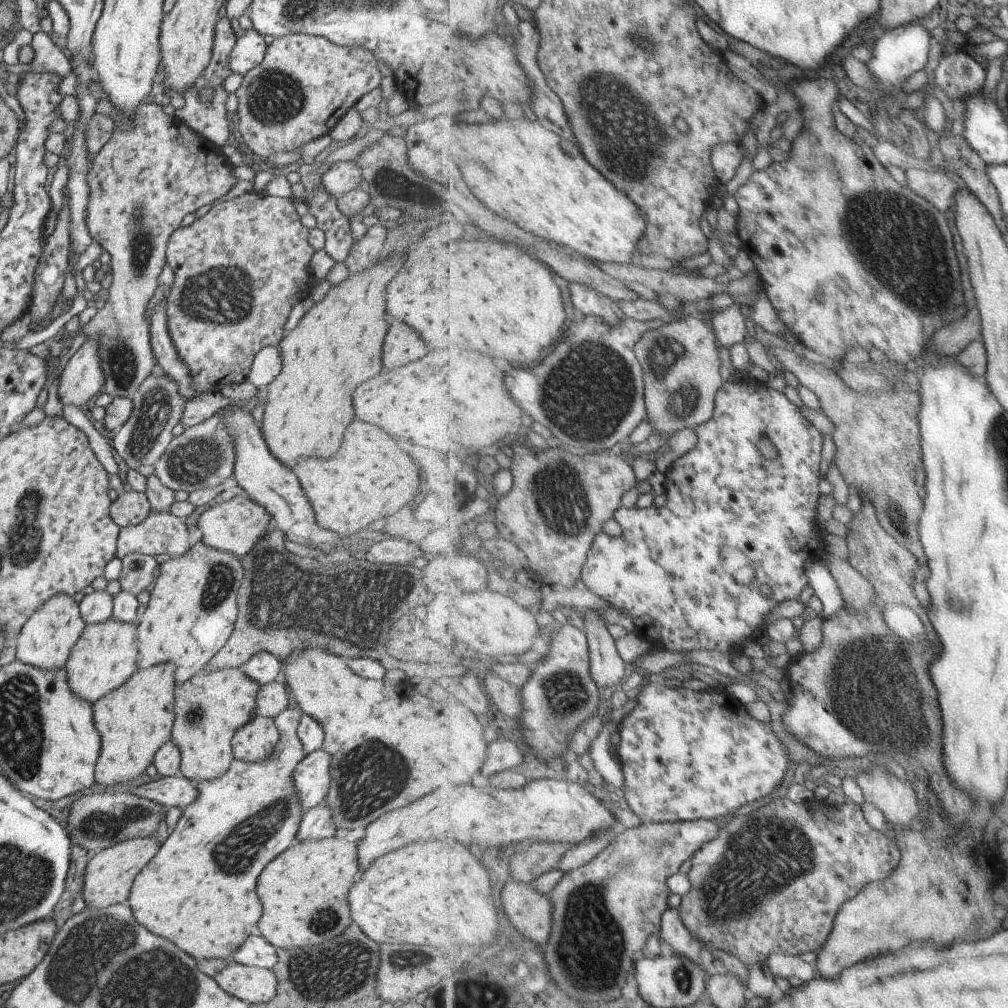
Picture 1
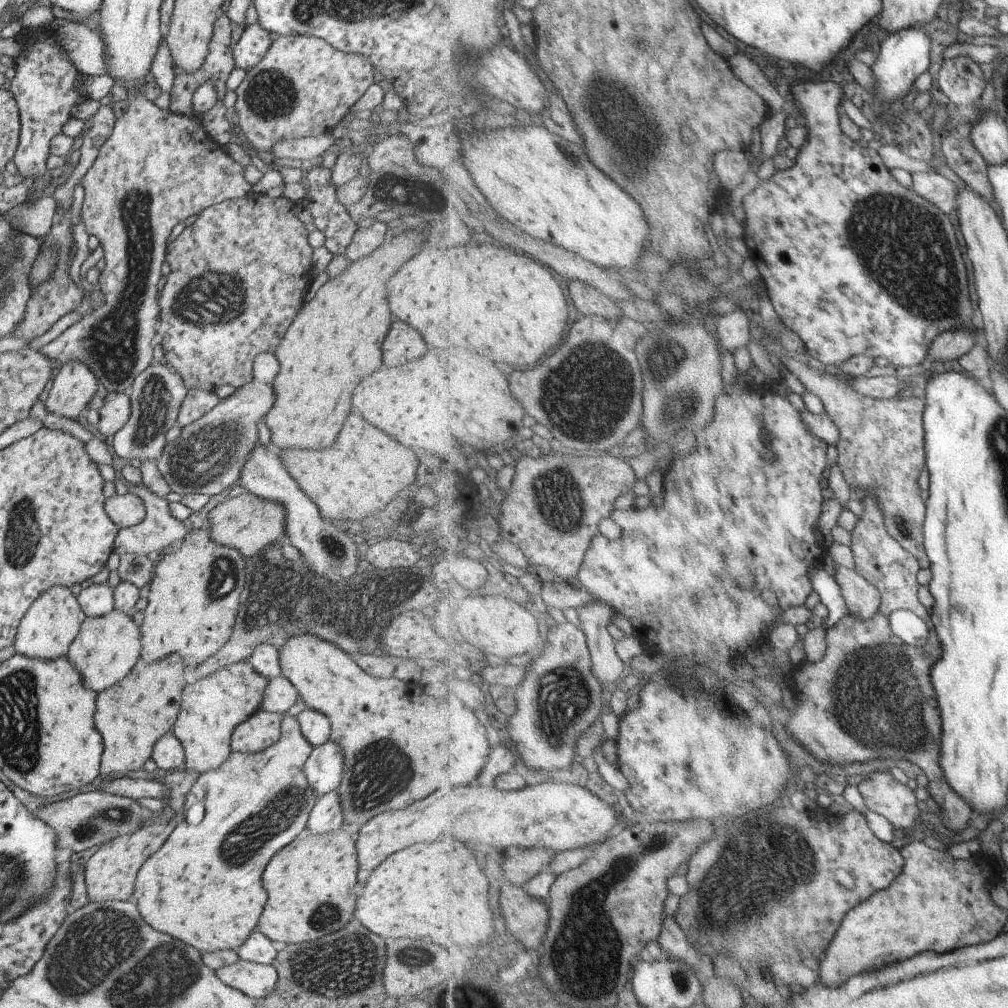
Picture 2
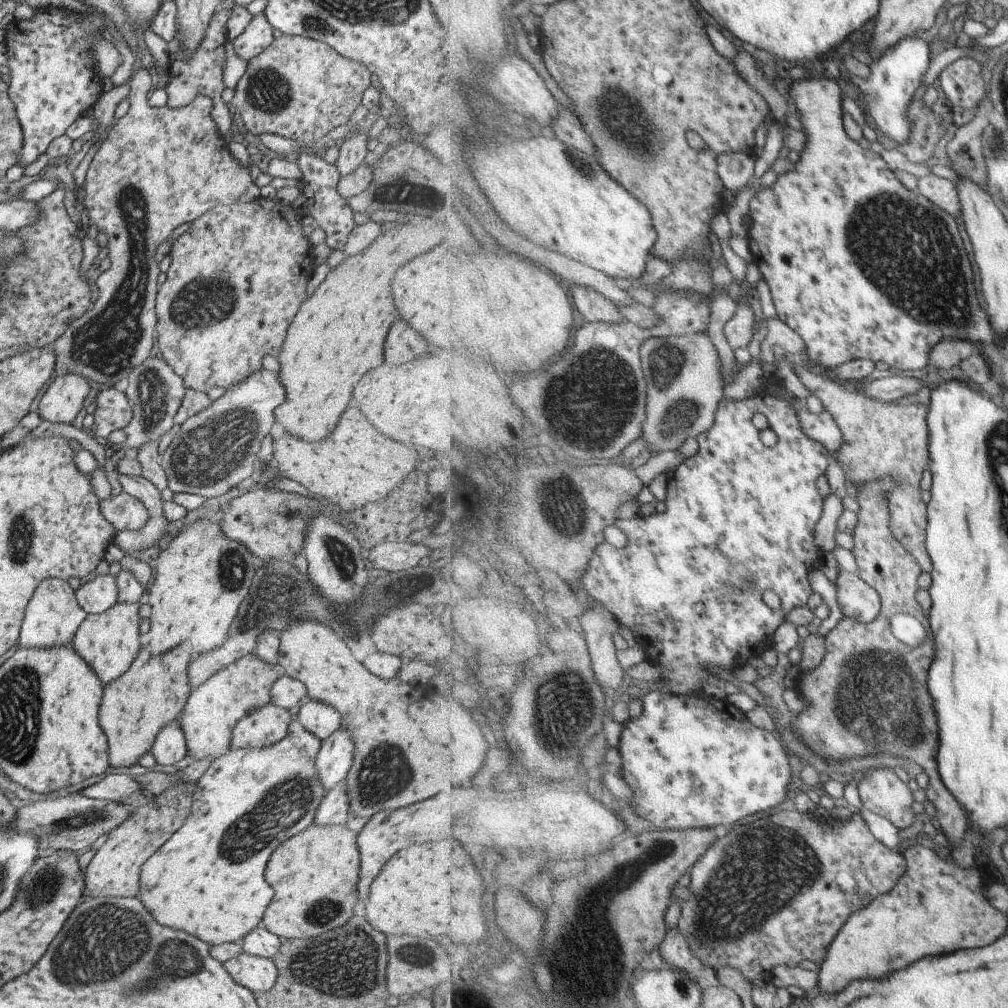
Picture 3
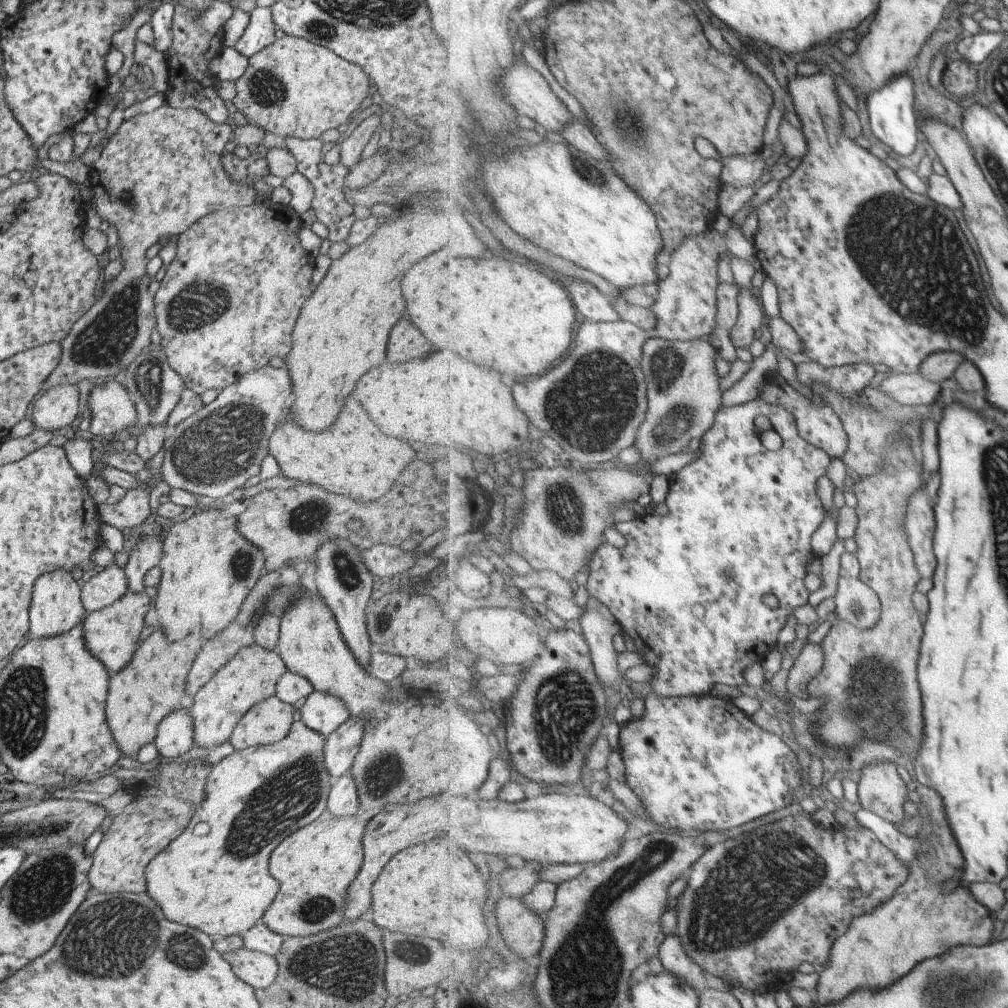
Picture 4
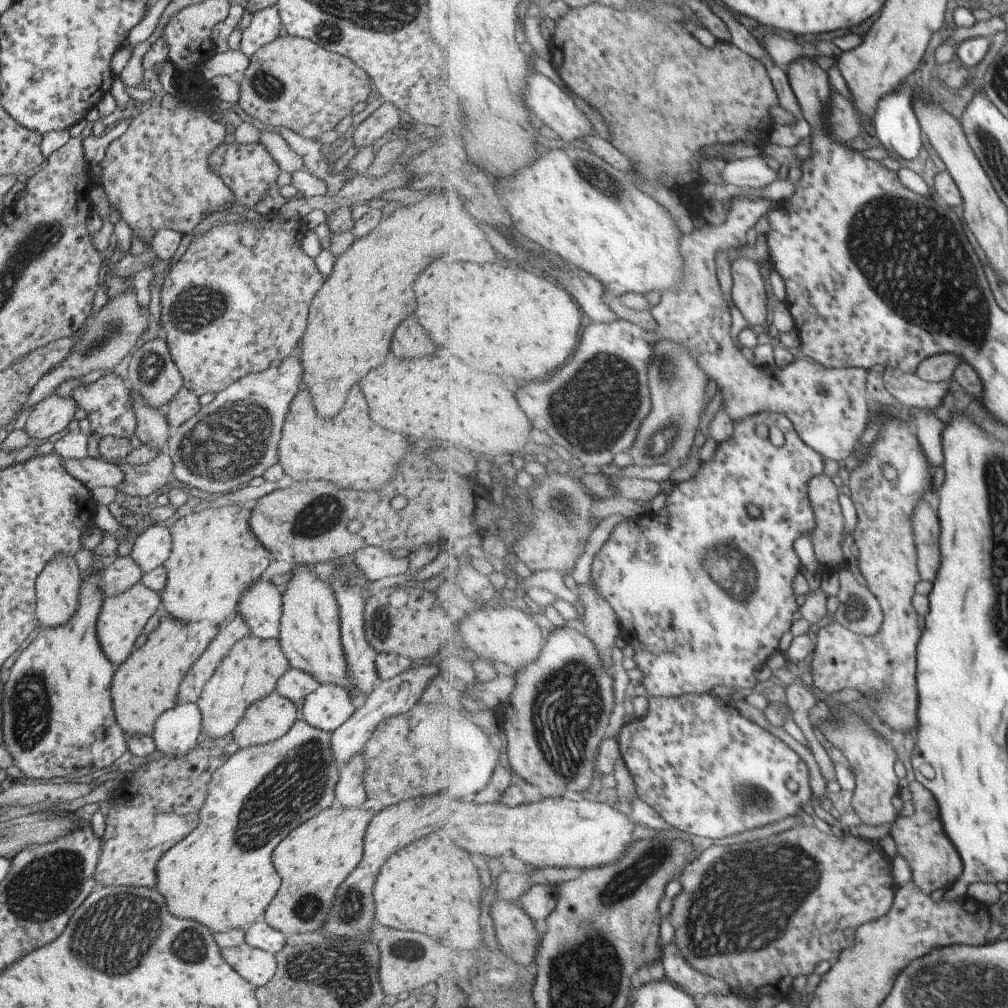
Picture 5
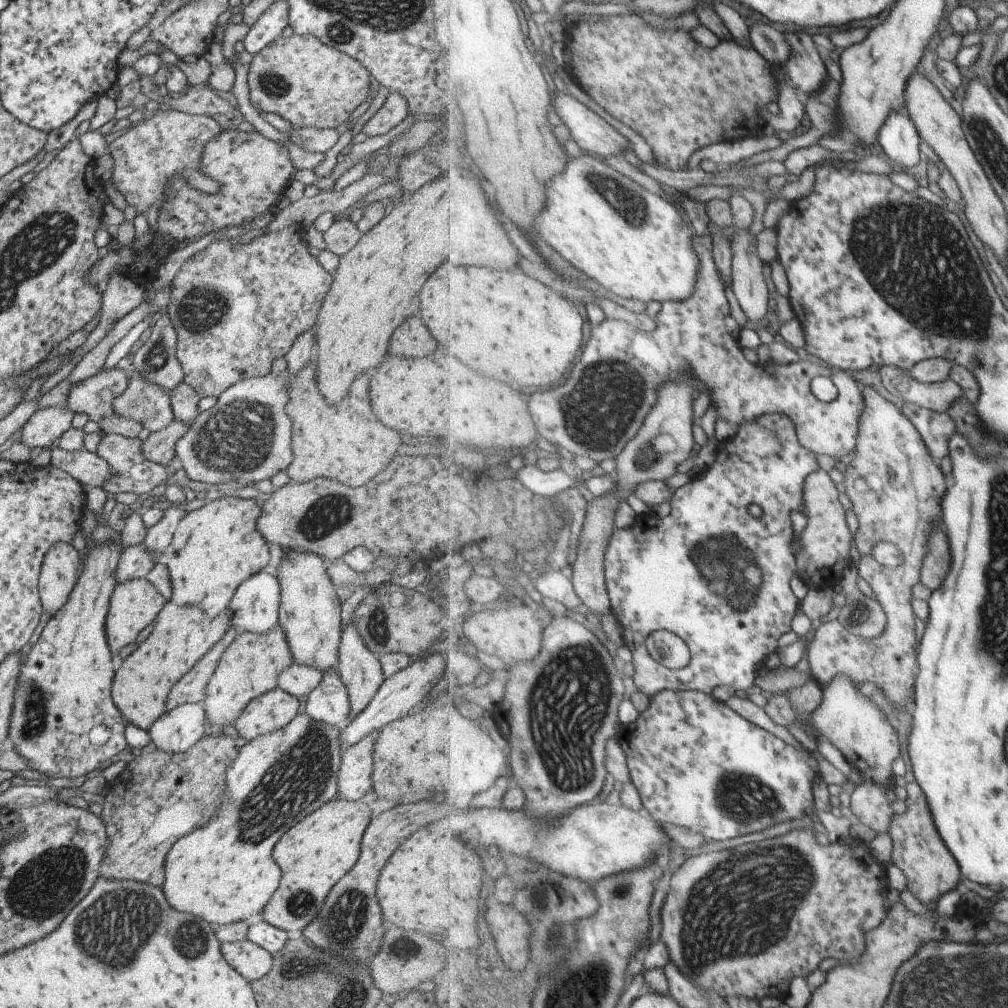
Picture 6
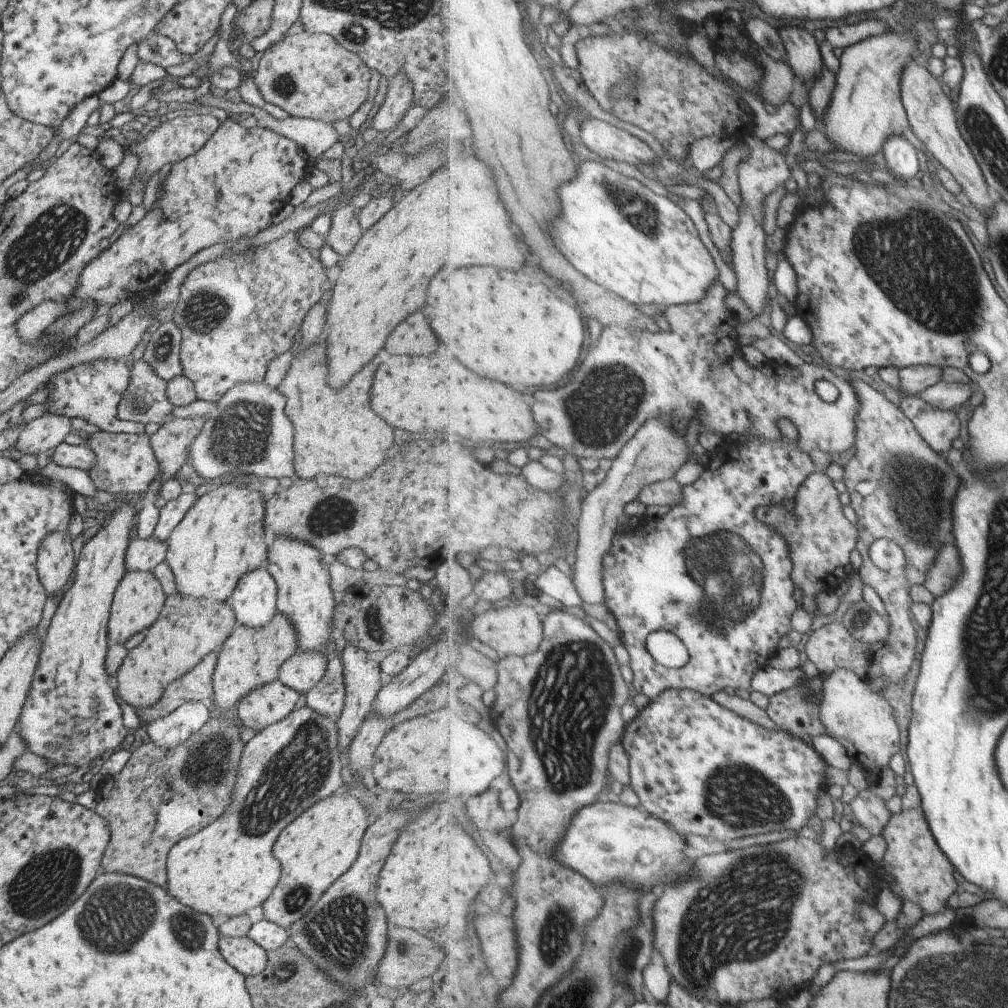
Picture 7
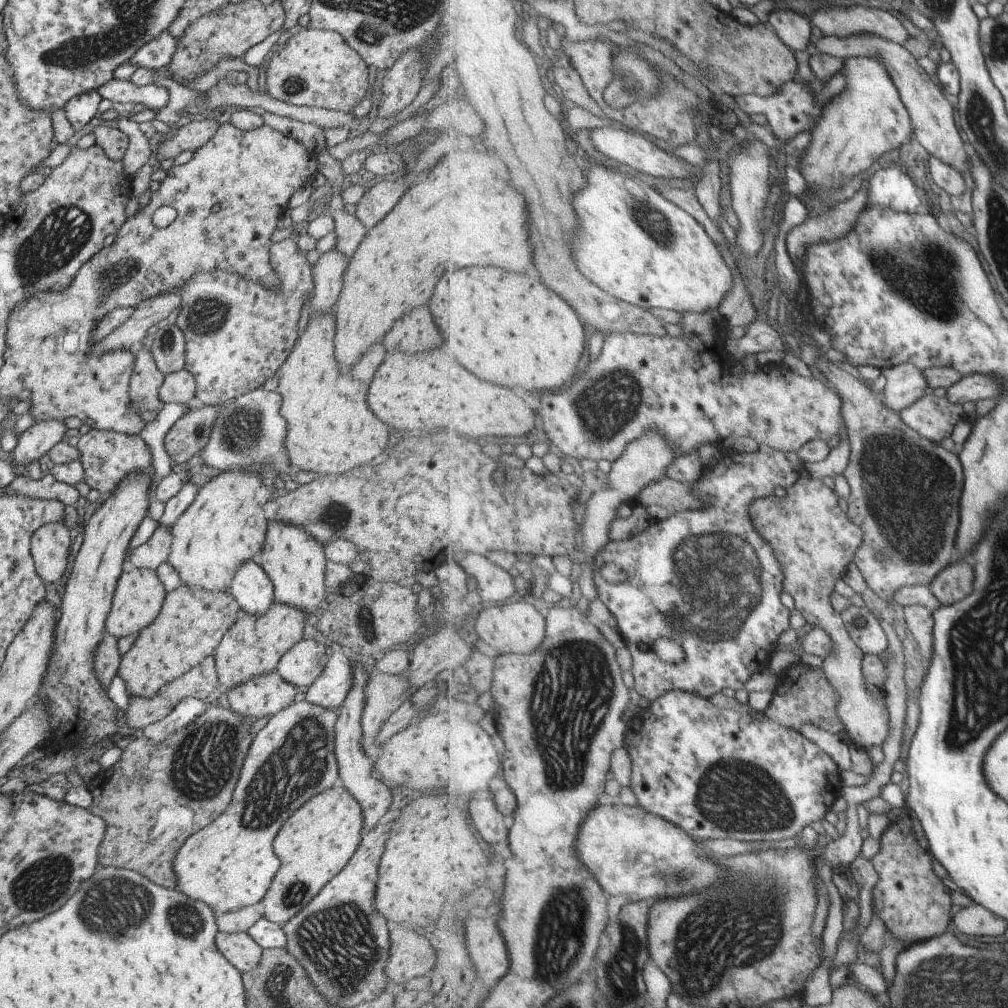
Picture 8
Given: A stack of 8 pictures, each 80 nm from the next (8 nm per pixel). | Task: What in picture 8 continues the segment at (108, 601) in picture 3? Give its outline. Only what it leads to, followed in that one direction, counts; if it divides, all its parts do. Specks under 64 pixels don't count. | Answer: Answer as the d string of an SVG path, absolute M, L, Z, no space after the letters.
M157 525L147 541L131 552L126 565L131 568L144 568L155 571L161 563L165 563L168 559L171 545L171 528L165 525Z

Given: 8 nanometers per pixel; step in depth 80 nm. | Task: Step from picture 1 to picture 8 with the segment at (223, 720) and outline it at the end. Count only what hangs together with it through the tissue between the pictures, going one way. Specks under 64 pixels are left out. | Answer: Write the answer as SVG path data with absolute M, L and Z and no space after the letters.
M275 600L271 601L262 615L239 612L213 652L218 689L225 694L227 689L235 685L275 670L277 661L285 650L302 638L303 626L307 621L306 614L301 609Z

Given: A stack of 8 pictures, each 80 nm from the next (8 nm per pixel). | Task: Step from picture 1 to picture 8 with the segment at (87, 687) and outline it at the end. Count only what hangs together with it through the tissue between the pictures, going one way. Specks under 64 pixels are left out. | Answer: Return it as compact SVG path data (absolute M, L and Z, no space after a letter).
M125 567L116 580L110 609L104 622L104 632L116 639L135 636L158 615L165 593L166 590L154 570Z

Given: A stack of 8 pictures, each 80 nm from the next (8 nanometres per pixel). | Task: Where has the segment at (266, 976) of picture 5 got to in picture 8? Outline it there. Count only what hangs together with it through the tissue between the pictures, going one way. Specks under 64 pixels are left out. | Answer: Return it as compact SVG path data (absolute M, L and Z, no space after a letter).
M217 932L215 946L223 958L241 974L251 972L259 960L262 948L245 932Z

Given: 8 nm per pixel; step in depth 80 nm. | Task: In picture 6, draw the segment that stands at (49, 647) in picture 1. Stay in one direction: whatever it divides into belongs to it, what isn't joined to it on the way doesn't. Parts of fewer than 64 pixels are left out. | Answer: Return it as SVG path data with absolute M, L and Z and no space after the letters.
M55 541L54 545L49 545L48 549L43 555L40 574L38 577L38 595L40 596L40 604L43 611L47 611L50 614L56 613L65 601L67 600L68 594L72 591L73 585L77 578L77 572L79 571L79 566L81 566L82 557L79 552L75 551L71 546L71 543Z

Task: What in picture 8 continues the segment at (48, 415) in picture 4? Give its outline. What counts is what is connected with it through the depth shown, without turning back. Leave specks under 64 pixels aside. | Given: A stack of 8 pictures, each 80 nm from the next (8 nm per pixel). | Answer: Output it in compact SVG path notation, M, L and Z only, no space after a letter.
M62 421L33 423L20 434L12 449L12 454L10 454L12 465L23 466L26 469L27 464L31 464L33 460L38 461L54 444L61 441L66 430Z

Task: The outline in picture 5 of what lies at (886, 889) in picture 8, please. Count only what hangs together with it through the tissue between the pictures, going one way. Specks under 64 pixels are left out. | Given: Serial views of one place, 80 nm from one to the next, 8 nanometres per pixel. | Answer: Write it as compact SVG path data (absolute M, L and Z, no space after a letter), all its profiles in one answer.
M913 782L909 786L914 813L910 816L899 816L893 823L891 835L895 839L899 855L909 863L913 873L913 882L926 894L939 888L947 890L961 878L961 860L955 845L943 830L940 819L940 808L933 793L920 783Z

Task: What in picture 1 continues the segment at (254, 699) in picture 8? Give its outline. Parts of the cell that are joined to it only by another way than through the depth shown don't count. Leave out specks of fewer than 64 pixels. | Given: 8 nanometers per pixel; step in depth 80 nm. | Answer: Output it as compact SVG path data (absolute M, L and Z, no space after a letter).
M254 714L233 733L231 754L237 761L266 759L278 738L278 730L272 717Z

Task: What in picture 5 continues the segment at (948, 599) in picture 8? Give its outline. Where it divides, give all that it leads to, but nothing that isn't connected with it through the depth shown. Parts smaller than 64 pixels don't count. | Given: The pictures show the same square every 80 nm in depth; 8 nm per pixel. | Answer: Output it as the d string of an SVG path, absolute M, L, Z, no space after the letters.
M923 502L917 506L914 514L914 531L916 534L916 544L918 548L918 567L923 581L935 584L940 577L940 568L944 564L940 536L942 526L937 512L929 508L929 503Z

